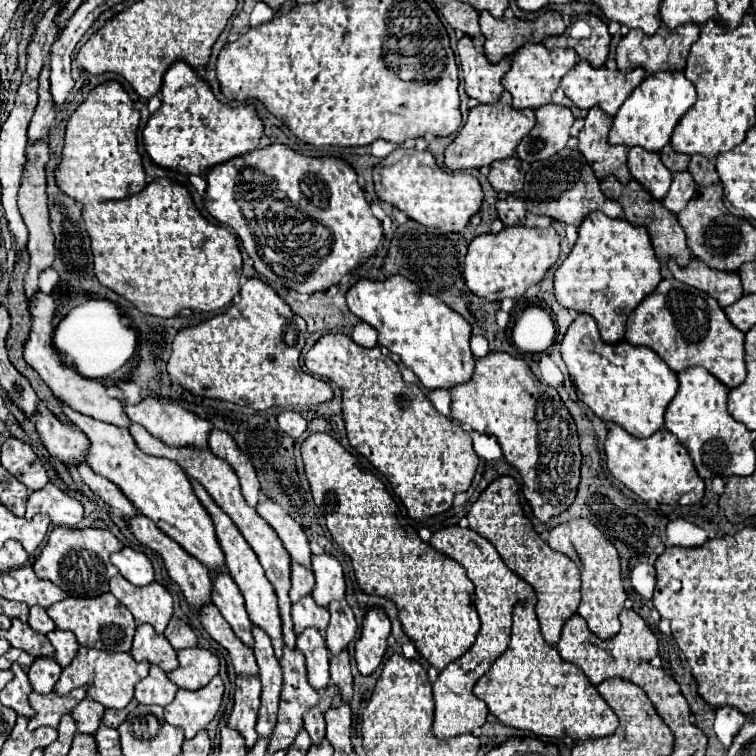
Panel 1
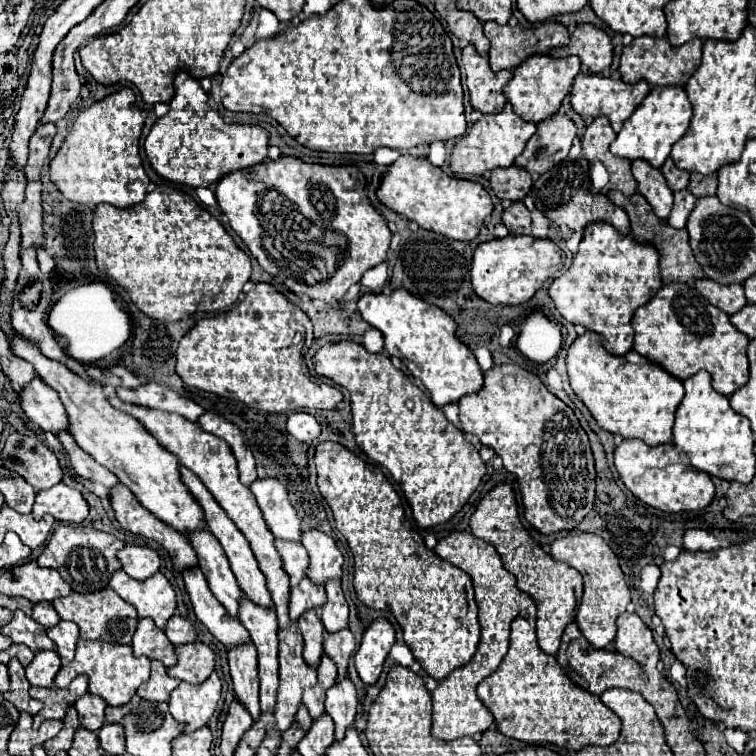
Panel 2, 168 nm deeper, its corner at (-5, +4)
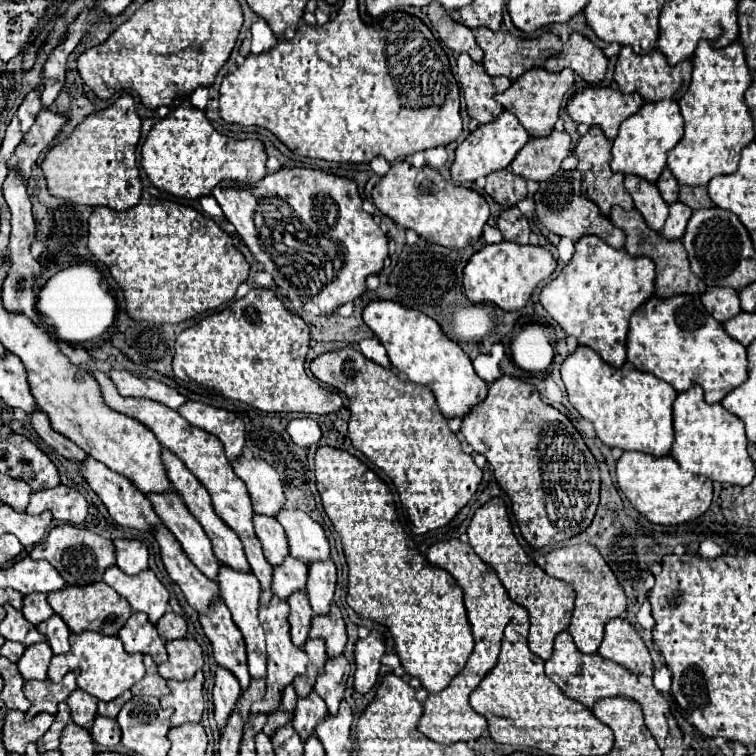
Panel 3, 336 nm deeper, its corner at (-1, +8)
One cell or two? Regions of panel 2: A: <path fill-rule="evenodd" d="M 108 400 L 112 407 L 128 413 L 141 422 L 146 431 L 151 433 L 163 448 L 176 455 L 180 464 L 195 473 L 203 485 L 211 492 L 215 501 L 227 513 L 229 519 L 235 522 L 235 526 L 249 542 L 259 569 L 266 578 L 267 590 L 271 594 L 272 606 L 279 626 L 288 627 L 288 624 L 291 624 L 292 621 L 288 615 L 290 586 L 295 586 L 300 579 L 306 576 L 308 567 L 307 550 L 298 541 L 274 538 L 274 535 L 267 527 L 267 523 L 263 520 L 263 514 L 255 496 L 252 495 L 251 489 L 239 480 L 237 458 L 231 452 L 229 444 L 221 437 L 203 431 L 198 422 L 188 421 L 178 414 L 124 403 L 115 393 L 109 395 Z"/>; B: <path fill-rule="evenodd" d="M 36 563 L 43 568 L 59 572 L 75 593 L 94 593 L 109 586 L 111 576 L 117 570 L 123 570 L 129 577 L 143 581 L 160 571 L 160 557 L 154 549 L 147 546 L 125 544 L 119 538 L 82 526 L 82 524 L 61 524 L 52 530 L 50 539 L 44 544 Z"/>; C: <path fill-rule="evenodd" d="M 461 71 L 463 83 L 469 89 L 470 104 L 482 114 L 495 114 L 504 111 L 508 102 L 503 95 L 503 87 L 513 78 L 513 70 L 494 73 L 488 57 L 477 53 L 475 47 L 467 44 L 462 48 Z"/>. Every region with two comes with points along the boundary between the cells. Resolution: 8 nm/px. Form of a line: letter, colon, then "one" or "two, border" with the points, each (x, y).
A: two, border (274, 538), (274, 548), (290, 585)
B: two, border (125, 544), (115, 554), (122, 569)
C: one

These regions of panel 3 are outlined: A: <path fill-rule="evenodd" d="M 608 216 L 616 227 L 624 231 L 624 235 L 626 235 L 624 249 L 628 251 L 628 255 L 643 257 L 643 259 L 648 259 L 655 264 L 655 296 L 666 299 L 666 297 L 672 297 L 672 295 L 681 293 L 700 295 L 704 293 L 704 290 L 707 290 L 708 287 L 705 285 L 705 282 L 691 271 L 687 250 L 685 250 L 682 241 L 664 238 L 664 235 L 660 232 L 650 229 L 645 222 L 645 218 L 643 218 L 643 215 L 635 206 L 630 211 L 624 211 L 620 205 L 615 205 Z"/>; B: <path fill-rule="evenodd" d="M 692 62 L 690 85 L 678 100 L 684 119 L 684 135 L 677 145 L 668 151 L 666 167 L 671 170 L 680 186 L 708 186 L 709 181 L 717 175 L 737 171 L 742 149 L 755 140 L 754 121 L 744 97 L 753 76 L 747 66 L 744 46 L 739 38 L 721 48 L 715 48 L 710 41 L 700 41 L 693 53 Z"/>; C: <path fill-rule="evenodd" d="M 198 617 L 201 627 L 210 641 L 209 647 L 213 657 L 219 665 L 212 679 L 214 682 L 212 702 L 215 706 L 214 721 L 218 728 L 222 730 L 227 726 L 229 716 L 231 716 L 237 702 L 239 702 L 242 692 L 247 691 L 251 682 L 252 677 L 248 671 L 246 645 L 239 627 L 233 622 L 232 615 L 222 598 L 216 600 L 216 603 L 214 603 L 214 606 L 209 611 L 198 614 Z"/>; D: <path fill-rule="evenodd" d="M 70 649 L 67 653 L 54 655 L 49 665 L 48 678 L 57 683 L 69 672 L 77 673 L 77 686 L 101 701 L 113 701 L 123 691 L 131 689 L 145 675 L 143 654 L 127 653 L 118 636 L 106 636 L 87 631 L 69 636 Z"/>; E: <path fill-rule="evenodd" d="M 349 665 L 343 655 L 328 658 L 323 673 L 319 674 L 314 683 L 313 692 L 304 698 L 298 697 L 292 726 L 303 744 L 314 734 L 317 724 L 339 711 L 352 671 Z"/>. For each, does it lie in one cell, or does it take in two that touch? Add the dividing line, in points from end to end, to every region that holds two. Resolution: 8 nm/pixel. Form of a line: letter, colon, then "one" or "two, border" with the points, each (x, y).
A: one
B: one
C: two, border (219, 666), (228, 670), (238, 680), (242, 691)
D: one
E: two, border (314, 690), (325, 703), (328, 715)

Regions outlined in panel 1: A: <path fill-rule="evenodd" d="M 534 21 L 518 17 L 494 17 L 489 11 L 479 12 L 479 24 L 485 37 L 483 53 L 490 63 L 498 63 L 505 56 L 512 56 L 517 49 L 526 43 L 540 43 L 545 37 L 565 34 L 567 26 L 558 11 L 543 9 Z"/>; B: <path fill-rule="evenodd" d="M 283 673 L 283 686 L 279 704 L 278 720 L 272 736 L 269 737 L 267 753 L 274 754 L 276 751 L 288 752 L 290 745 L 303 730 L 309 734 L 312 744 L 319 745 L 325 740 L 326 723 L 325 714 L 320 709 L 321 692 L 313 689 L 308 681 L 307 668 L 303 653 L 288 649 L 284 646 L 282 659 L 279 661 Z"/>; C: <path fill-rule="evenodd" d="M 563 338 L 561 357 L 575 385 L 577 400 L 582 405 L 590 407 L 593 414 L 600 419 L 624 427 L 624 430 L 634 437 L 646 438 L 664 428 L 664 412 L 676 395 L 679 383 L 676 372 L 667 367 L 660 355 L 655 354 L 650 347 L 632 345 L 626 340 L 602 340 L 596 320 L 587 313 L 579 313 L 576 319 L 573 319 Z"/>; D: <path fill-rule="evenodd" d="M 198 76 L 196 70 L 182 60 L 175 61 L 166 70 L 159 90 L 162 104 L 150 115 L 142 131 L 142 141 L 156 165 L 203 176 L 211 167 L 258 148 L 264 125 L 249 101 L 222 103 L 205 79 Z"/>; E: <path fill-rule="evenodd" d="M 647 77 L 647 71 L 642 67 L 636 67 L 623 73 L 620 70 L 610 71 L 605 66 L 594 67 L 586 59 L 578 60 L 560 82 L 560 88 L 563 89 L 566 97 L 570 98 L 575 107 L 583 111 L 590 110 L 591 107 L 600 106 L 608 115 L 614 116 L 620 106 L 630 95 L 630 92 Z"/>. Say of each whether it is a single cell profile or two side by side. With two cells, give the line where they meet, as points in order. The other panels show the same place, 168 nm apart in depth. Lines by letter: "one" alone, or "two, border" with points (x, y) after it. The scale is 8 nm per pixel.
A: one
B: two, border (318, 703), (312, 706), (302, 717), (305, 729)
C: one
D: one
E: one

